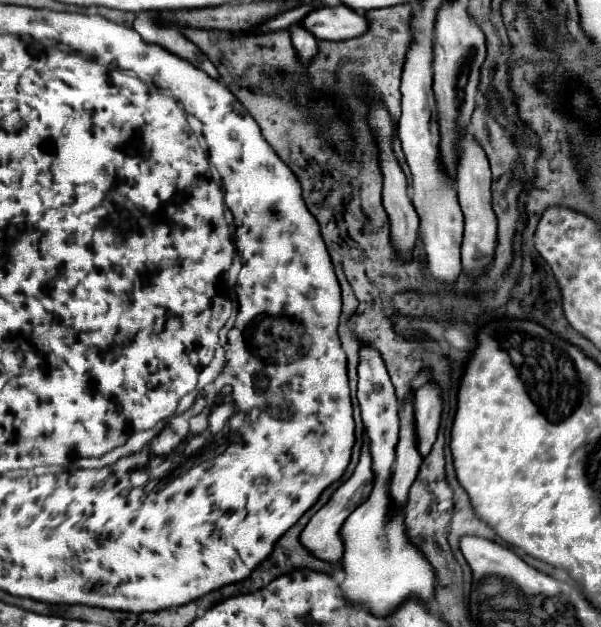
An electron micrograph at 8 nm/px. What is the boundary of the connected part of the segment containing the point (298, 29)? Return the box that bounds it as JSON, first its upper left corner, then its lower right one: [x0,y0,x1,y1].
[289,22,317,60]

